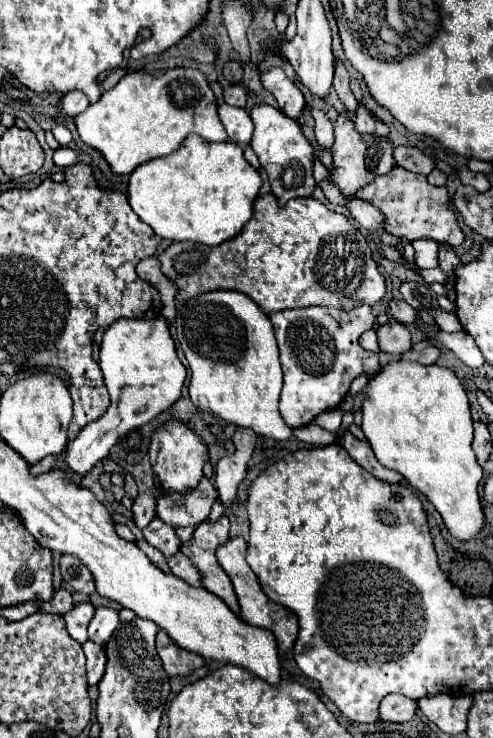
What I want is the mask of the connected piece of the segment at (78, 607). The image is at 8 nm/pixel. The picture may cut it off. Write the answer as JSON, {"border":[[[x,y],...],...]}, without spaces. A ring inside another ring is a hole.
{"border":[[[81,602],[81,604],[75,604],[63,618],[67,622],[67,632],[79,642],[83,644],[87,640],[87,624],[91,622],[91,616],[93,616],[95,608],[93,604],[89,602]]]}

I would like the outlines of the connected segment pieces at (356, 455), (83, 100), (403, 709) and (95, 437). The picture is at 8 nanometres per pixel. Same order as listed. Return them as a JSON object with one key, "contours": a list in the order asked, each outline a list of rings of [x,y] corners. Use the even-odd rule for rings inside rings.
{"contours":[[[[345,432],[345,434],[339,438],[339,444],[353,456],[353,460],[355,460],[359,466],[363,466],[365,470],[369,470],[375,478],[379,478],[379,480],[383,480],[383,482],[387,482],[387,484],[395,484],[395,482],[401,482],[401,480],[403,480],[401,474],[397,474],[397,472],[393,472],[393,470],[389,470],[389,468],[385,468],[385,466],[381,466],[381,464],[377,462],[377,458],[375,458],[369,442],[357,440],[351,432]]],[[[81,90],[67,92],[67,94],[61,98],[61,110],[63,110],[63,114],[67,114],[67,116],[77,116],[77,114],[81,114],[87,106],[89,106],[89,100],[87,100],[87,96],[85,96]]],[[[389,694],[381,700],[379,714],[381,720],[387,722],[407,722],[415,716],[417,712],[417,700],[411,700],[403,694]]],[[[163,316],[155,320],[115,320],[103,334],[99,366],[105,378],[105,386],[111,394],[111,406],[101,418],[89,422],[77,434],[77,438],[67,444],[65,450],[67,466],[81,476],[87,474],[99,460],[103,460],[111,448],[123,436],[127,436],[127,432],[141,428],[157,414],[167,410],[181,396],[181,386],[187,376]]]]}

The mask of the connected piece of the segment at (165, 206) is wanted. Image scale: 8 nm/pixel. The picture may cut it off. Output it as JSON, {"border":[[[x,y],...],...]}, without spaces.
{"border":[[[189,136],[179,152],[155,158],[129,176],[129,204],[157,236],[167,240],[191,240],[217,246],[237,236],[253,216],[253,202],[259,196],[261,176],[243,158],[235,142],[209,144]]]}

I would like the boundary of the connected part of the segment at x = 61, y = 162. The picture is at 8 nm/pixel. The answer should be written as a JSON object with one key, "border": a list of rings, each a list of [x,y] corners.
{"border":[[[57,148],[55,154],[53,154],[53,160],[57,166],[61,168],[67,168],[67,166],[73,166],[77,162],[79,154],[73,150],[73,148]]]}

